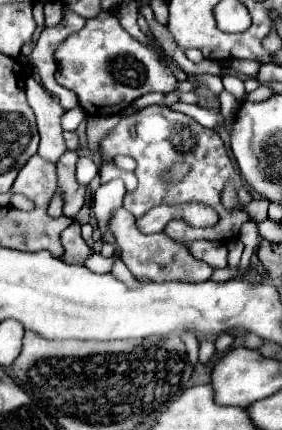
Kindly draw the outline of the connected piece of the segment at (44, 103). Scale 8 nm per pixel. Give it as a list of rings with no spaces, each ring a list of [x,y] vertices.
[[[27,78],[27,98],[29,106],[37,116],[40,142],[37,153],[45,160],[56,164],[67,150],[65,140],[60,135],[60,120],[63,108],[58,98],[53,98],[37,80]]]

